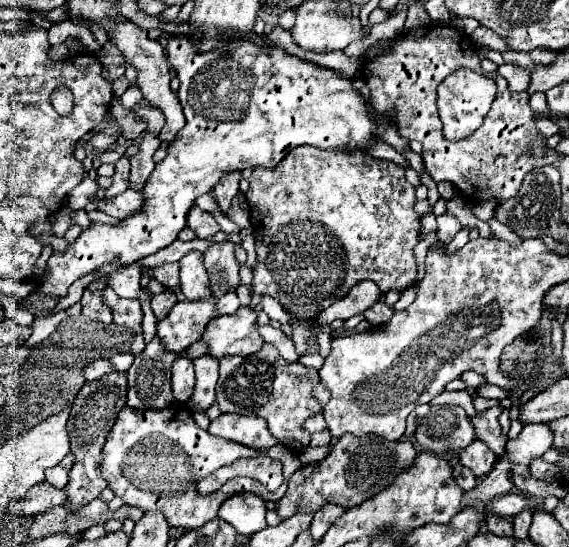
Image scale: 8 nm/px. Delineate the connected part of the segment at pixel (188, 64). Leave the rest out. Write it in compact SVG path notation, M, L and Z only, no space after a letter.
M173 36L167 44L167 56L181 82L179 100L185 108L187 126L183 128L181 136L177 136L177 140L167 148L169 154L161 164L155 166L149 184L145 184L145 208L141 210L141 214L129 216L129 220L123 220L119 226L91 224L77 236L73 244L69 244L65 252L55 250L49 258L51 272L47 280L37 288L37 292L65 296L67 288L77 278L93 272L95 268L107 262L117 260L121 264L131 264L169 246L177 238L179 230L187 226L185 216L193 206L195 198L215 188L215 184L221 180L225 172L255 166L273 168L277 162L281 162L289 148L301 144L309 144L321 150L367 150L375 142L379 142L377 126L393 126L393 118L389 114L377 114L373 104L369 104L361 96L361 92L353 88L351 78L343 76L337 70L323 68L313 62L291 56L281 48L245 42L233 44L233 48L225 48L225 52L197 52L189 36Z

